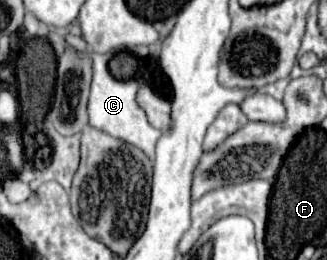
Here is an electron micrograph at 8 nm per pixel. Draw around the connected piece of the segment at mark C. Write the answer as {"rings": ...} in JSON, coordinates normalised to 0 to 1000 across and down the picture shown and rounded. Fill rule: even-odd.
{"rings":[[[339,204],[327,212],[284,212],[284,319],[278,319],[278,365],[272,365],[272,450],[291,488],[321,488],[327,512],[346,527],[376,535],[382,550],[401,550],[425,565],[456,612],[474,604],[474,550],[492,527],[492,504],[474,496],[456,465],[443,427],[419,396],[419,350],[425,319],[394,304],[394,312],[358,312],[333,281],[333,242]]]}

